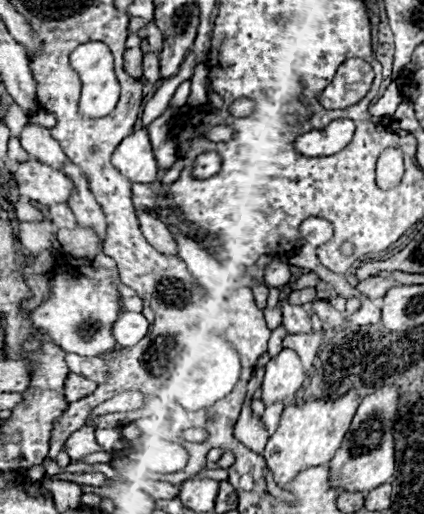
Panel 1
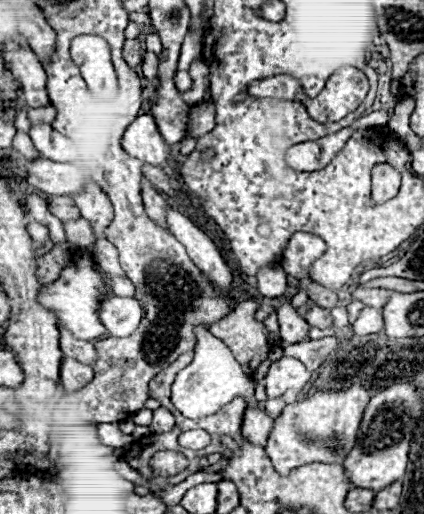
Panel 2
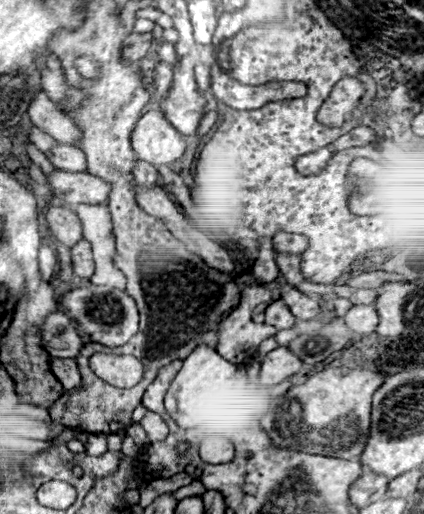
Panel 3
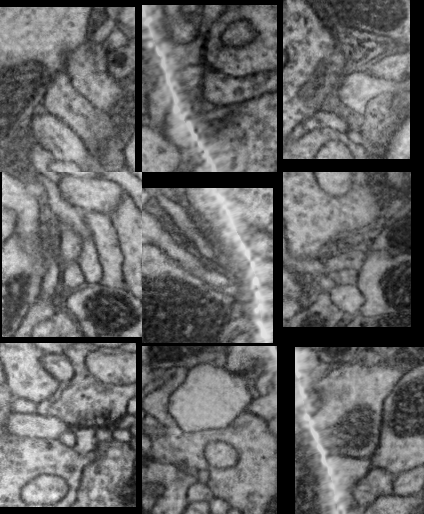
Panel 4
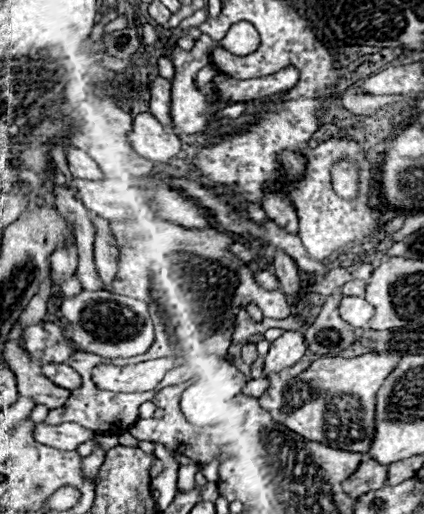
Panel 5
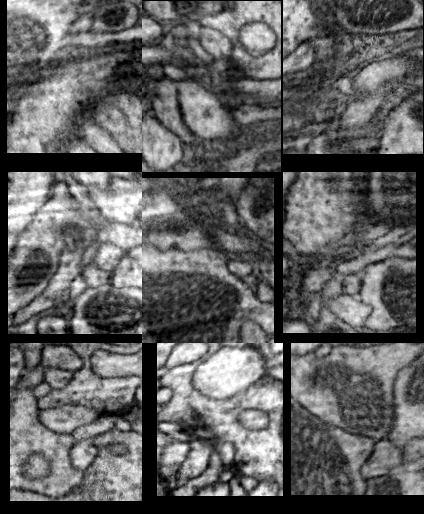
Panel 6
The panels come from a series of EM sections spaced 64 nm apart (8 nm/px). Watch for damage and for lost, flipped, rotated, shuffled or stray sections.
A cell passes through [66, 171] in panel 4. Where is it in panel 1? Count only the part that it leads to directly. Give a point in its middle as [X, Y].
[37, 141]

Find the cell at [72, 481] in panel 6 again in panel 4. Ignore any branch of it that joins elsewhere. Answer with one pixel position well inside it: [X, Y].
[8, 464]

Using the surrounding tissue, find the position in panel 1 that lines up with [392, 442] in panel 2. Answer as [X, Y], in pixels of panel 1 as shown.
[383, 439]

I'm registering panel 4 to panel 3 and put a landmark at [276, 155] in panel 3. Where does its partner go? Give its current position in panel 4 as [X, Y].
[262, 149]

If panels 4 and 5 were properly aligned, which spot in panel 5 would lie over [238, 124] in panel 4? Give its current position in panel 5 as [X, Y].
[247, 123]

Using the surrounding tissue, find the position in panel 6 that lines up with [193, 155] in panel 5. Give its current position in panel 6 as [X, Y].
[195, 163]

